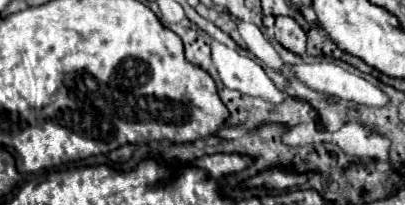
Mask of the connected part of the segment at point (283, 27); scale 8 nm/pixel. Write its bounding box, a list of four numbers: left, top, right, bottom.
[275,17,305,57]

